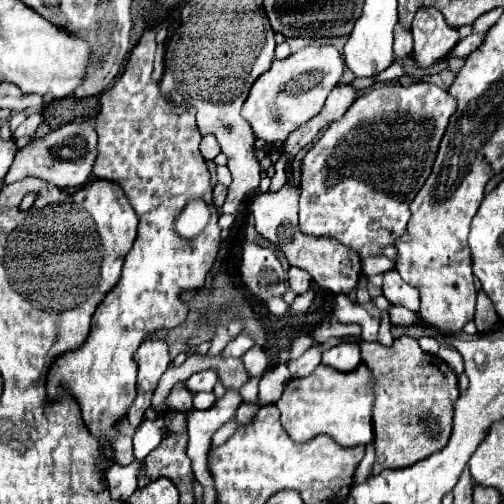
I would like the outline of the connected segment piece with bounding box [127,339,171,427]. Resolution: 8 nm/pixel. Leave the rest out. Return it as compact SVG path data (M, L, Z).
M145 339L139 345L139 349L135 351L135 363L137 363L137 369L139 369L137 397L131 403L131 407L127 409L127 421L133 427L139 427L141 421L143 421L145 409L149 409L149 405L151 405L151 395L157 387L157 381L171 363L165 341Z

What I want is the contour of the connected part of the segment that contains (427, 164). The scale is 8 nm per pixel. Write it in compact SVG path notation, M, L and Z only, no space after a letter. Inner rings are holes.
M411 83L407 87L403 85L383 85L379 89L371 89L367 91L365 95L361 95L349 109L347 113L331 123L323 135L319 137L319 141L311 147L311 151L305 155L303 159L303 173L301 173L301 199L299 199L299 227L303 229L303 233L309 233L309 235L329 235L329 237L335 237L337 241L341 241L345 247L353 249L359 257L361 255L379 255L379 251L387 245L393 245L395 239L399 239L403 233L405 233L405 227L407 227L407 221L409 221L409 205L411 201L415 199L415 195L419 193L419 189L423 187L425 179L429 177L431 173L431 167L433 167L433 161L435 161L435 153L439 151L439 141L443 139L443 133L449 125L449 119L451 115L455 113L457 109L457 101L455 97L449 95L447 89L443 87L437 87L433 83Z

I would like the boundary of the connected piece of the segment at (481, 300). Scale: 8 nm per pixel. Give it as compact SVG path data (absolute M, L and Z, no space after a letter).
M479 291L477 295L477 309L475 309L473 321L476 324L478 333L488 333L497 325L497 311L487 295Z

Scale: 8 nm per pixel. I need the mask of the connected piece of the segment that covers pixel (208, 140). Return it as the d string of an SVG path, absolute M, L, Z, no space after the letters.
M205 135L203 141L201 141L201 155L203 155L207 161L211 161L211 159L215 159L219 153L221 153L221 149L219 149L219 145L217 145L215 135Z

